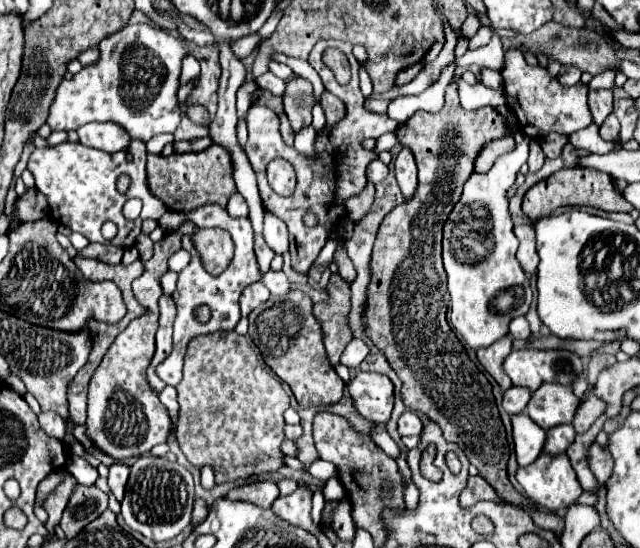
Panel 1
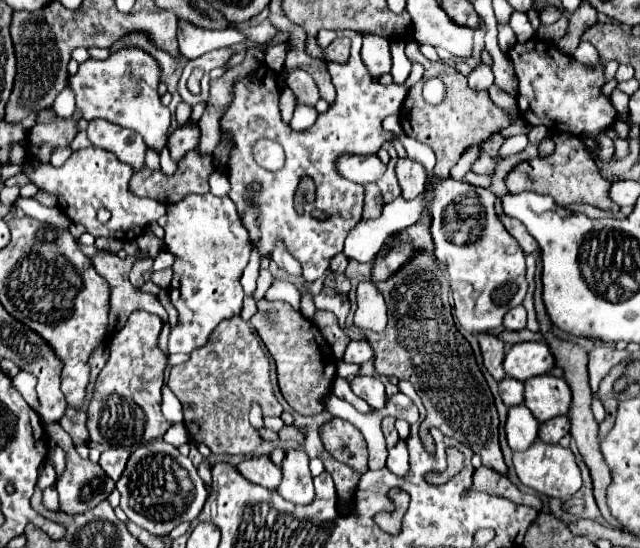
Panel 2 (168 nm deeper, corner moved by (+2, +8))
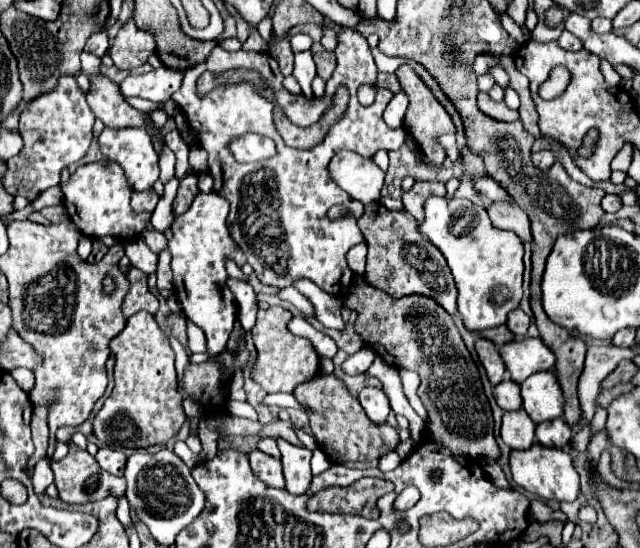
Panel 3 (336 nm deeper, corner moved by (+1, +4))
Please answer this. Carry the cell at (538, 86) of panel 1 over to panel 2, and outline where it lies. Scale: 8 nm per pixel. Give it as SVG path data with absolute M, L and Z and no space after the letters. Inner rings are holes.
M531 38L527 42L519 42L509 50L509 58L515 66L515 74L519 78L517 90L517 106L521 116L531 124L543 124L553 132L569 132L575 136L593 134L597 138L597 152L609 160L613 154L613 140L603 132L615 122L617 112L609 98L601 94L603 80L603 64L601 66L585 66L579 64L573 56L567 56L557 50L555 44L543 42L539 38Z

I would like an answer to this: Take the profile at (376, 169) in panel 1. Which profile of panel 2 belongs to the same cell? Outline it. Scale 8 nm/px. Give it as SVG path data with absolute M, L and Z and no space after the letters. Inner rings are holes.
M377 154L341 156L337 162L337 170L353 182L369 184L369 182L377 182L383 176L385 164L379 160Z

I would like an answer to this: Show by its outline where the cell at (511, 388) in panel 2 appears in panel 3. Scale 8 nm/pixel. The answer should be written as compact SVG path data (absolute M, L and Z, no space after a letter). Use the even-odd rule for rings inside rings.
M502 380L498 386L494 386L494 400L498 406L506 412L510 410L520 410L522 408L522 398L520 398L520 384L512 380Z

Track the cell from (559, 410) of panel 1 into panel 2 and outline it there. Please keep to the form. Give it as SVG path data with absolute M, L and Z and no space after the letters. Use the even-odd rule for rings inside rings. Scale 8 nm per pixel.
M551 374L533 376L525 382L525 406L539 422L567 414L571 404L571 390L563 378Z

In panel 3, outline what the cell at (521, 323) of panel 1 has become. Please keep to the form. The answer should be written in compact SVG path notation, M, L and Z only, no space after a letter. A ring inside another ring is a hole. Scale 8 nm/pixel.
M516 308L516 310L512 310L512 312L508 314L506 326L508 326L508 330L510 330L512 334L516 334L516 336L522 338L522 336L526 336L526 332L528 332L530 318L528 318L520 308Z

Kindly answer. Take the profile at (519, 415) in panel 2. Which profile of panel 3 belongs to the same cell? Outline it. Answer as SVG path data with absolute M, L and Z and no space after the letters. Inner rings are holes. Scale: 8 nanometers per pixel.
M524 410L504 412L500 436L510 448L524 450L530 448L534 442L534 428L536 424L530 420L530 416Z

